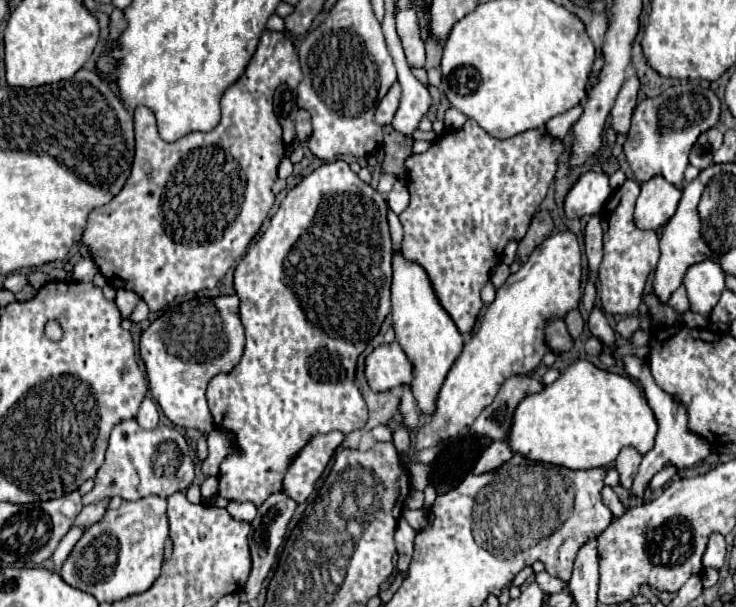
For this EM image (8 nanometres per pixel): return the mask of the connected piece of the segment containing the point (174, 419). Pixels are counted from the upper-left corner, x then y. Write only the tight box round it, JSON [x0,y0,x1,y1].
[140,298,244,434]

